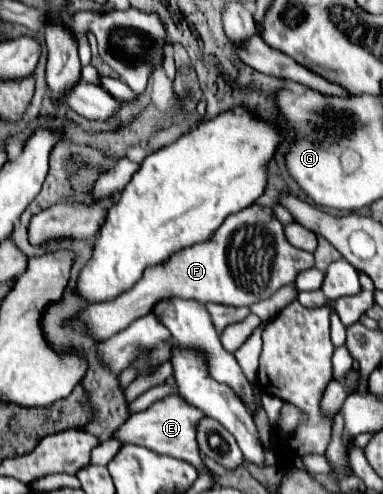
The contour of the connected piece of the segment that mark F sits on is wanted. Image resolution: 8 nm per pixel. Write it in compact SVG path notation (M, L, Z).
M253 204L241 212L231 214L207 242L193 244L173 254L169 262L145 270L143 278L131 290L119 294L113 300L89 304L75 318L67 320L65 326L85 332L95 342L101 342L129 326L133 320L149 314L151 306L155 306L161 298L183 296L227 306L251 306L253 302L271 298L281 286L293 284L295 276L307 268L313 268L313 254L287 242L283 224L273 216L271 208Z

